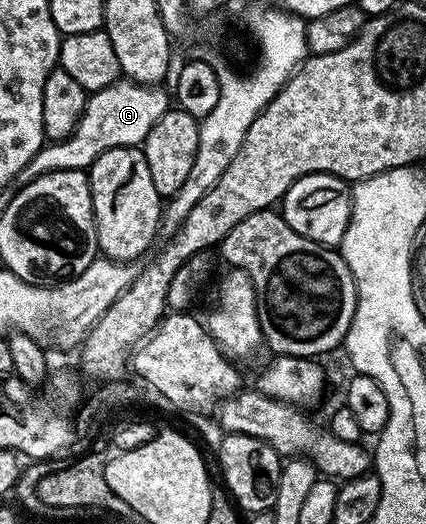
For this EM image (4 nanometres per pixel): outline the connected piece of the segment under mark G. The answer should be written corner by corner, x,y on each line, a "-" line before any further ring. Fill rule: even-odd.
122,79
97,93
88,94
85,110
73,134
62,141
42,145
41,150
27,163
20,180
34,181
39,175
54,171
88,170
95,159
103,155
103,151
111,151
115,147
140,146
151,127
155,127
155,123
159,123
161,116
171,108
170,94
168,97
163,90
155,85
138,85
135,81

